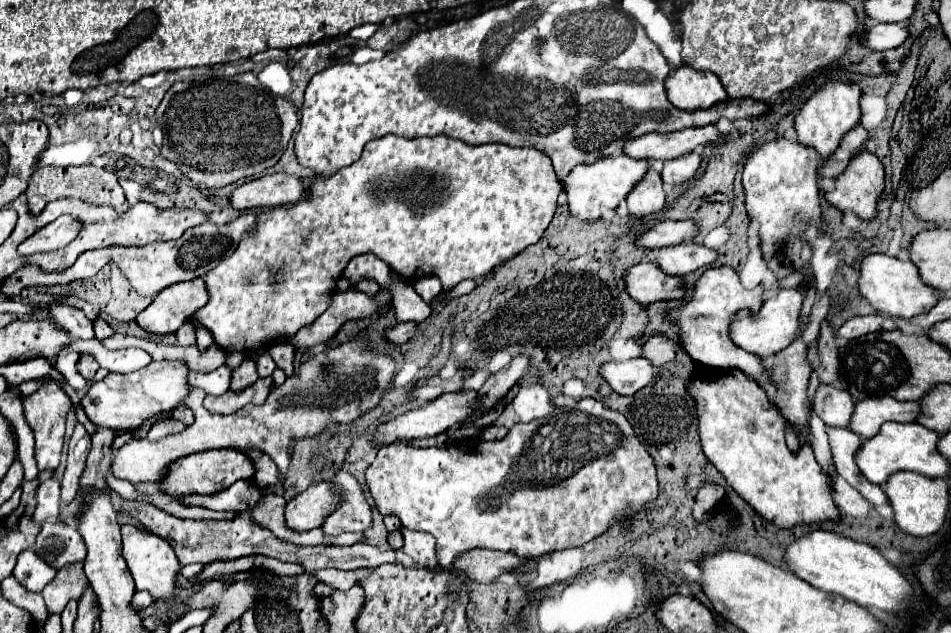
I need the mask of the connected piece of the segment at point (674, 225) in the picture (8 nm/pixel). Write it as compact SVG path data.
M662 221L656 223L652 229L648 229L646 233L640 233L634 239L634 245L642 249L670 247L682 243L684 239L692 239L694 233L696 225L692 221Z

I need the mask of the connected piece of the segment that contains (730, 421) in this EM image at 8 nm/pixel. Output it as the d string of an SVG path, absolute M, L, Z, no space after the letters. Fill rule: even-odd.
M736 369L706 379L692 377L688 393L696 403L698 435L704 455L758 515L778 527L822 523L840 517L832 489L828 487L828 475L814 459L812 447L804 445L798 453L788 451L784 441L788 423L776 413L776 407L754 379L748 379ZM748 425L754 425L756 431L750 431Z

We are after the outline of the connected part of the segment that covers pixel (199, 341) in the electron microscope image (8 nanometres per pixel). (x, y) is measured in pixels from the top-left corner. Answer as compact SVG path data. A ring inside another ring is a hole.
M196 327L196 347L198 349L208 349L214 343L212 333L206 327Z

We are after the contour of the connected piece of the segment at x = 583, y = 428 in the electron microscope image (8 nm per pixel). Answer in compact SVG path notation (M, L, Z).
M590 397L580 399L574 407L556 407L548 417L534 419L528 423L516 423L508 431L508 435L498 441L480 441L480 443L470 443L470 445L462 445L462 447L428 447L428 449L412 447L408 443L392 443L388 447L380 447L374 463L366 469L366 485L368 485L368 491L374 499L380 515L398 515L406 529L426 531L426 533L434 535L436 557L438 557L440 567L444 567L444 569L448 569L452 565L452 559L456 559L456 555L460 555L468 549L476 549L476 547L498 549L498 551L506 551L506 553L510 551L520 559L534 559L534 557L540 557L540 555L546 555L552 551L582 547L588 541L592 541L594 537L602 535L602 531L606 531L610 527L614 517L634 515L636 511L640 511L642 505L650 503L658 495L658 481L656 481L656 469L654 469L652 457L646 453L646 449L634 435L626 417L618 411L606 409L604 403L590 399Z

